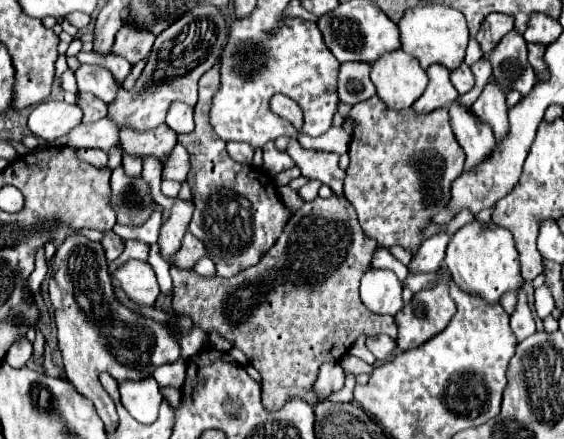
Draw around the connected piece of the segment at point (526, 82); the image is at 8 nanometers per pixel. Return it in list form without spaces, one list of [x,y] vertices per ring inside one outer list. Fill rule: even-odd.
[[[513,29],[509,31],[491,53],[485,53],[493,67],[493,79],[503,91],[519,91],[527,95],[533,89],[535,73],[527,61],[527,41]]]

